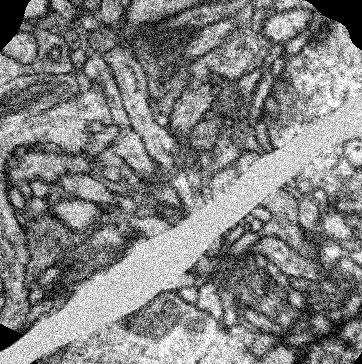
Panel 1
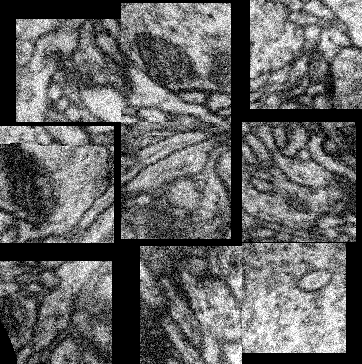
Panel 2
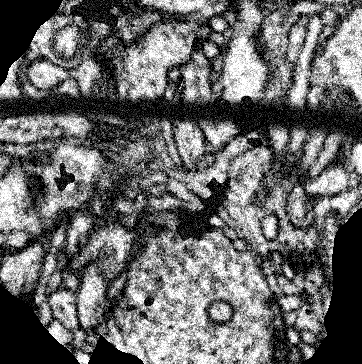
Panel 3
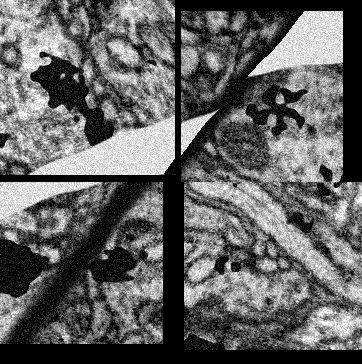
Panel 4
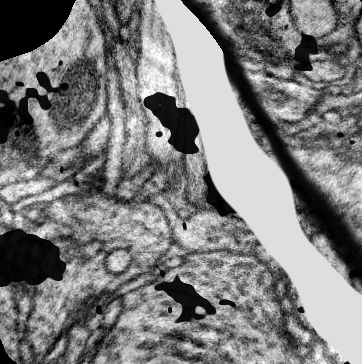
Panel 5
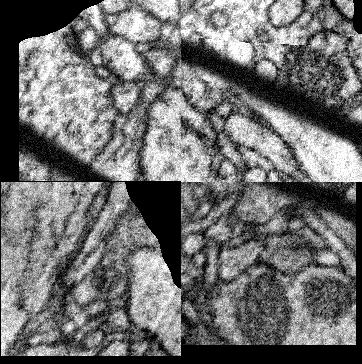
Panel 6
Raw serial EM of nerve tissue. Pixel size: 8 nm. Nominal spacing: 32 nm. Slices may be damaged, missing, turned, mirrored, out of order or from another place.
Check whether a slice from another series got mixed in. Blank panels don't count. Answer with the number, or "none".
none

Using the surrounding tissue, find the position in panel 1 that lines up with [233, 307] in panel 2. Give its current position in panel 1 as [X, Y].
[251, 65]

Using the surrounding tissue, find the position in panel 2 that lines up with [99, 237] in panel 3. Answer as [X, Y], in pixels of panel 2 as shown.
[208, 320]

